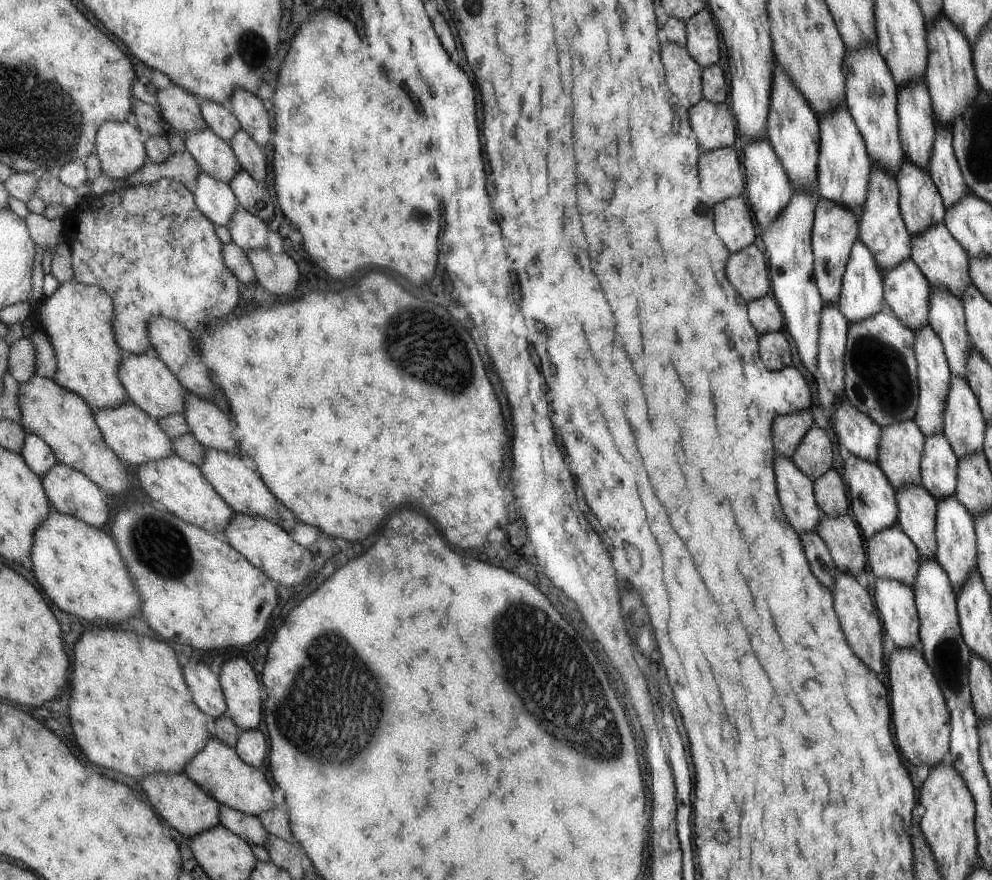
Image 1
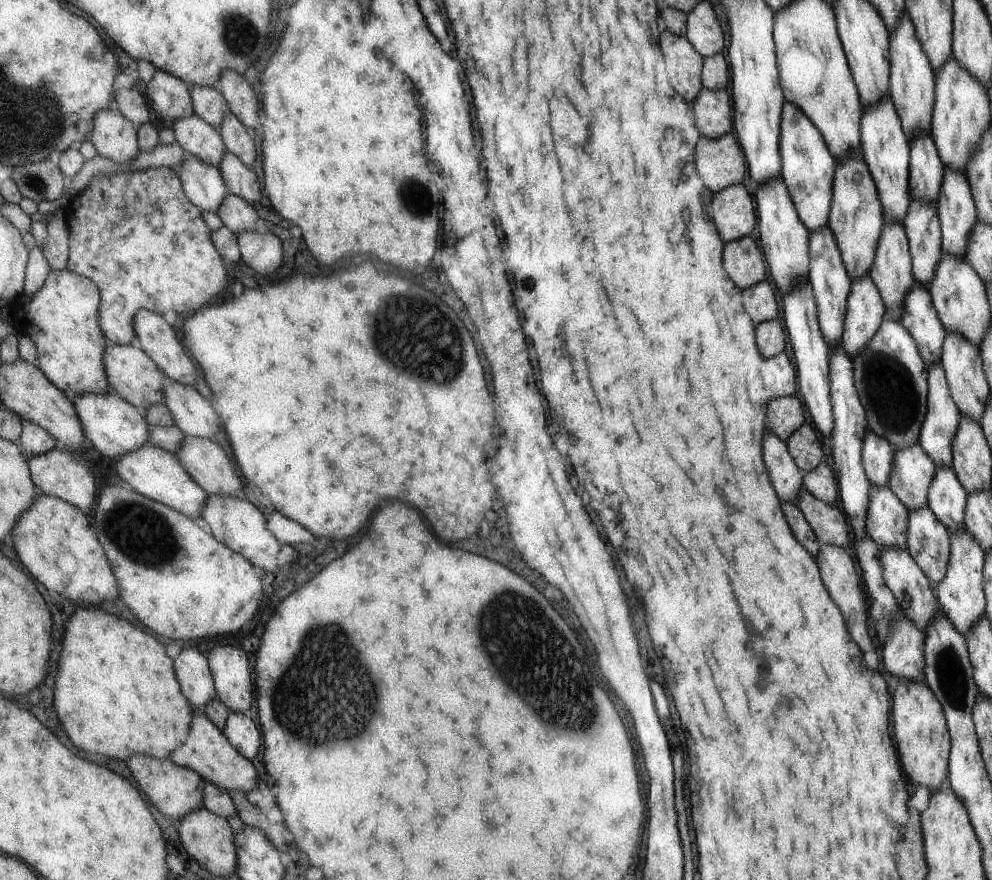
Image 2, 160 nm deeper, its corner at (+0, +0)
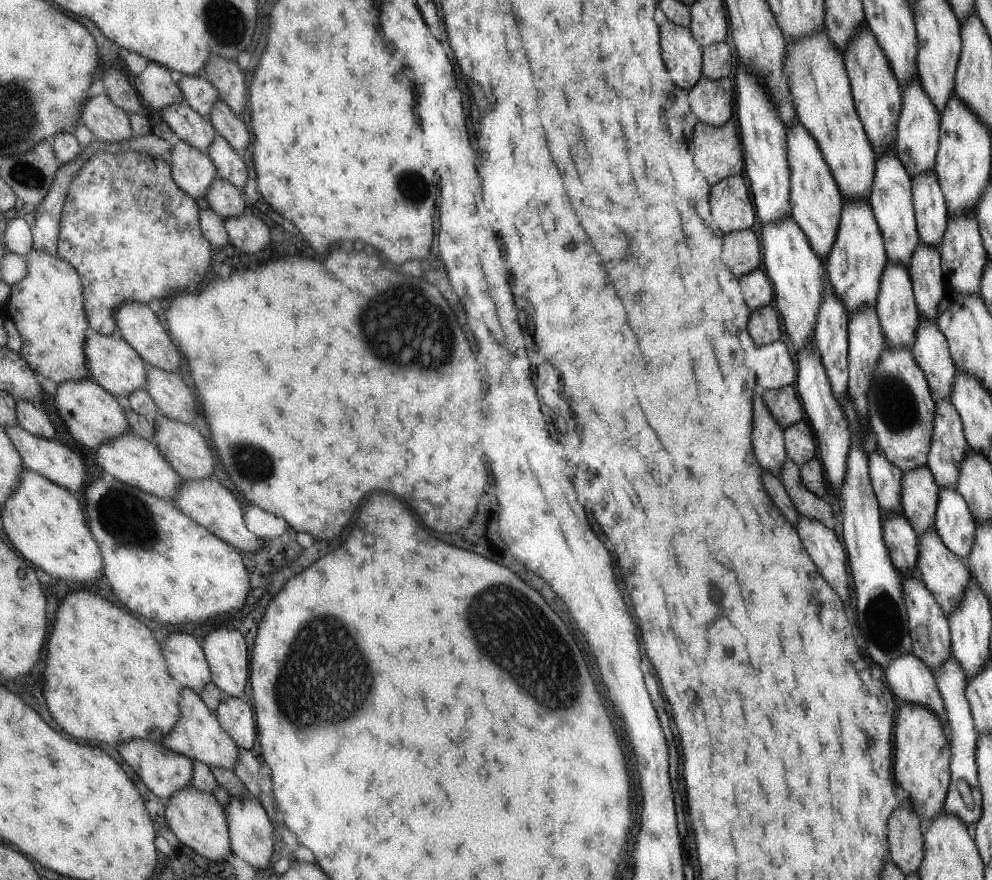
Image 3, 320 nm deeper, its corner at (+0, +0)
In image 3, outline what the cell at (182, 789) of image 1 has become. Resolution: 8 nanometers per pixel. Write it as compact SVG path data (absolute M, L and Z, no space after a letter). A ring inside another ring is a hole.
M137 738L131 742L121 742L119 750L121 750L123 758L135 768L135 774L145 782L145 786L162 801L169 800L179 789L191 785L190 780L194 774L193 760L184 757L183 754L167 750L159 740L151 742L151 740Z

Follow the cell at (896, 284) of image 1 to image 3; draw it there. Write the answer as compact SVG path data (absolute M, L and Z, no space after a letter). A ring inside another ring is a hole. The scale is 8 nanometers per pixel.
M918 318L914 345L910 350L925 375L933 399L950 402L957 370L950 355L949 343L935 320Z

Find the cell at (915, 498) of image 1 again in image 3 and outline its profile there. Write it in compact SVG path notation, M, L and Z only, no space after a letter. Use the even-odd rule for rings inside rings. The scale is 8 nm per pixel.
M934 528L918 535L918 562L916 570L916 574L921 576L923 584L934 596L942 613L946 616L956 607L963 593L966 593L967 583L971 580L971 574L969 568L965 565L965 561L943 544Z

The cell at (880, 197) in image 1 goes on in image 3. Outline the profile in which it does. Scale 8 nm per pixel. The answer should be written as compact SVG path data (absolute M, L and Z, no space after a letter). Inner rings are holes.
M887 260L886 268L882 270L877 301L874 304L874 307L877 308L878 321L882 328L885 344L898 349L903 349L904 347L909 349L914 345L918 318L920 317L908 269L898 263L889 263Z

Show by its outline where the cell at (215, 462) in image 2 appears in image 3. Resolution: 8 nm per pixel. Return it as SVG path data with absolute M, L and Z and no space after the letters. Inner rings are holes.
M165 416L154 423L151 442L183 481L213 477L213 456L199 432Z

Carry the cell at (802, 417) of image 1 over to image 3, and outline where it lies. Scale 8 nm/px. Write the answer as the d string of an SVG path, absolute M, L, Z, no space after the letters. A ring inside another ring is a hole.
M795 385L784 386L775 390L763 389L761 396L766 408L773 415L780 427L787 428L794 422L803 420L803 411L795 392Z

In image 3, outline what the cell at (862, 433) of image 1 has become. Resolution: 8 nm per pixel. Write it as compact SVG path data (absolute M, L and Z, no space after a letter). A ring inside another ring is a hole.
M879 449L866 457L869 459L870 485L877 495L883 521L886 521L888 513L902 514L902 470L887 460Z

